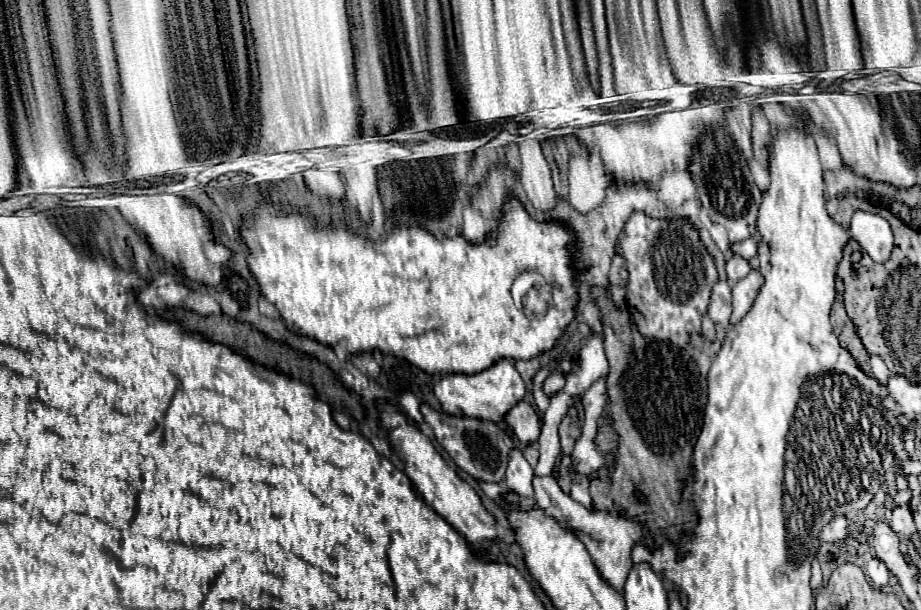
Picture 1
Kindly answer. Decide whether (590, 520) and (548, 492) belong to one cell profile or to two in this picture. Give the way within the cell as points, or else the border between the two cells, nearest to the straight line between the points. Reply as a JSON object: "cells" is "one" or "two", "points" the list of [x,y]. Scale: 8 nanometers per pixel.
{"cells":"one","points":[[577,521]]}

